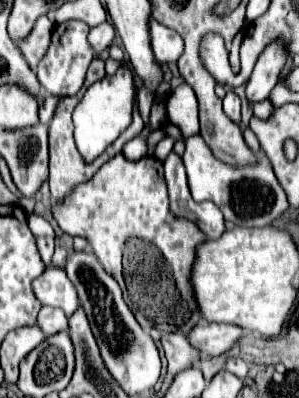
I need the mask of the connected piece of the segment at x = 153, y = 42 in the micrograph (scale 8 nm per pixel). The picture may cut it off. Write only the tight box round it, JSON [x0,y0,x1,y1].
[150,20,184,64]

